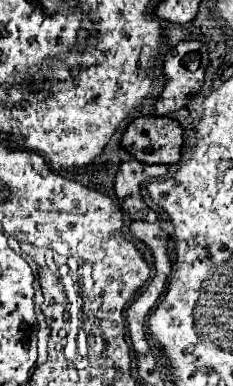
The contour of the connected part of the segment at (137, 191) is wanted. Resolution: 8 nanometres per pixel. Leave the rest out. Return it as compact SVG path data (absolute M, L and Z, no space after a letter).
M138 159L126 161L120 165L114 181L114 191L116 197L120 199L120 207L130 215L132 221L146 219L146 221L156 221L156 213L146 205L142 197L142 183L164 177L168 173L170 165L150 165L142 163Z

